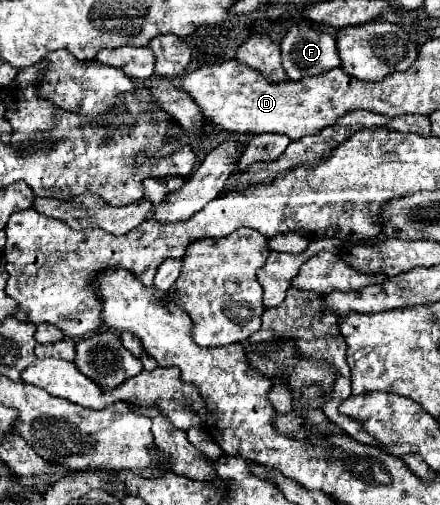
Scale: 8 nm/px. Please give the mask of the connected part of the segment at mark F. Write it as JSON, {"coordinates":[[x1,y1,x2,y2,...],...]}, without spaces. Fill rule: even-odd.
{"coordinates":[[308,26,290,28,280,48,282,66,290,80,316,76,340,66,336,40,330,34,318,32]]}

